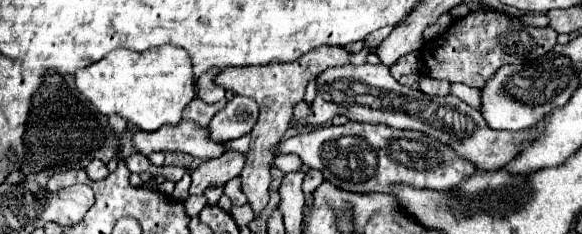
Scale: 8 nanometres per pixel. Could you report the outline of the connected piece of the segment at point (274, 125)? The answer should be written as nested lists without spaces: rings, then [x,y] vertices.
[[[386,26],[373,33],[366,38],[366,45],[361,53],[349,53],[345,47],[317,47],[317,51],[309,51],[303,57],[299,57],[293,63],[269,63],[269,65],[261,65],[261,67],[227,67],[221,69],[215,75],[215,83],[223,89],[231,89],[237,95],[245,95],[245,97],[253,97],[259,103],[259,118],[253,130],[251,137],[251,149],[245,161],[245,167],[241,171],[241,183],[243,183],[243,191],[255,211],[255,215],[259,215],[263,211],[263,207],[269,201],[269,183],[271,183],[271,175],[269,175],[269,163],[275,157],[275,145],[281,141],[283,133],[289,129],[289,121],[291,121],[291,111],[293,105],[299,103],[305,95],[305,87],[307,81],[313,79],[313,75],[323,73],[329,67],[337,67],[337,65],[363,65],[369,50],[378,46],[393,30],[392,26]]]

